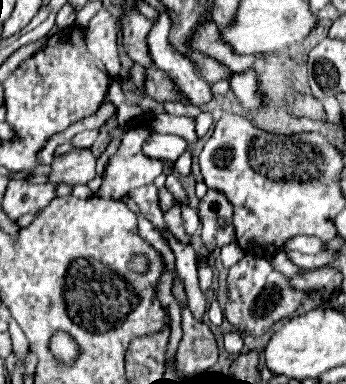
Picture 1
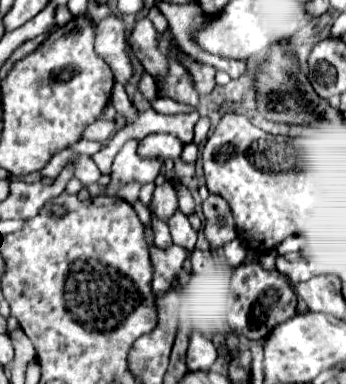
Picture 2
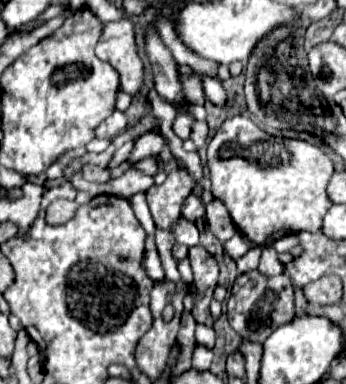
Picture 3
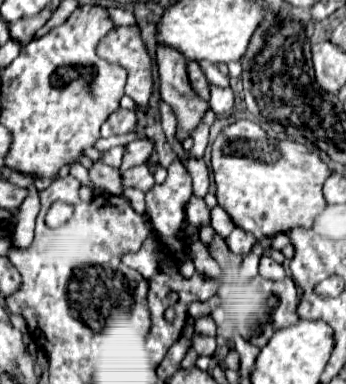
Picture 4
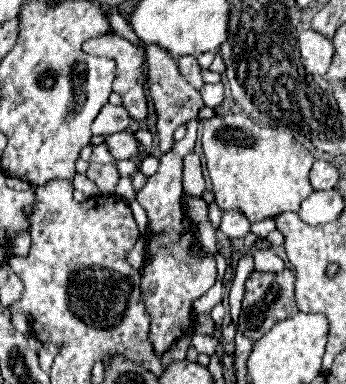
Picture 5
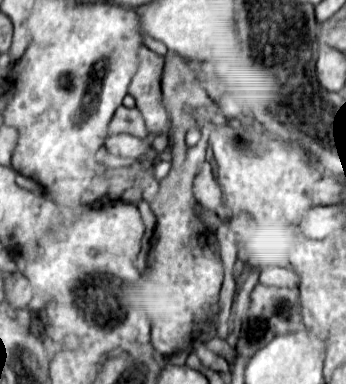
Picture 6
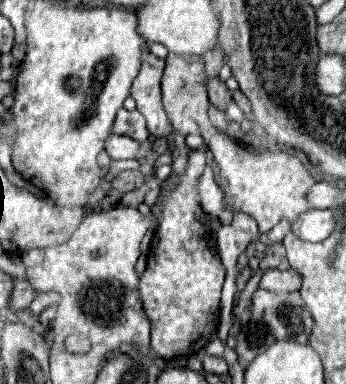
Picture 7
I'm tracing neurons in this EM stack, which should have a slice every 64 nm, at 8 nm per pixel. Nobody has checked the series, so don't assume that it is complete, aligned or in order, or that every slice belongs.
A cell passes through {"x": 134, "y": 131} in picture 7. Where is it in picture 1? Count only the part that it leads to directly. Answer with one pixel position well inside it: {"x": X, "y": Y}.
{"x": 84, "y": 140}

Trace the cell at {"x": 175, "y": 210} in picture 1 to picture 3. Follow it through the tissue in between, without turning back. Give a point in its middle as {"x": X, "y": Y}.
{"x": 185, "y": 232}

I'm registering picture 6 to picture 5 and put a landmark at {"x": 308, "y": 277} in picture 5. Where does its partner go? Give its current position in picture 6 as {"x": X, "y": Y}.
{"x": 312, "y": 291}

